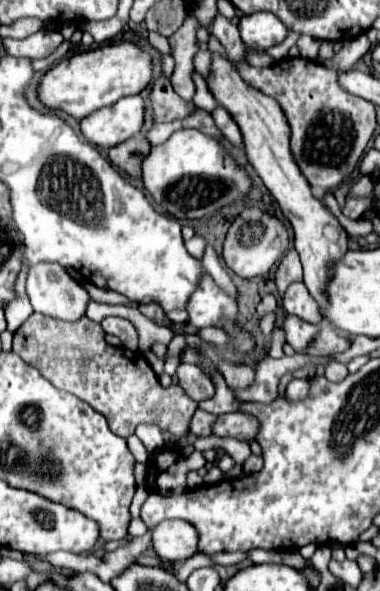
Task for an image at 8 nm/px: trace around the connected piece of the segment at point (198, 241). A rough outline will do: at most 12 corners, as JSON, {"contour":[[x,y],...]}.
{"contour":[[193,236],[185,242],[187,252],[195,258],[203,258],[205,240]]}

